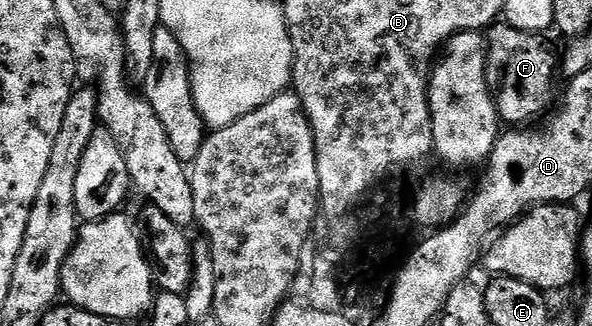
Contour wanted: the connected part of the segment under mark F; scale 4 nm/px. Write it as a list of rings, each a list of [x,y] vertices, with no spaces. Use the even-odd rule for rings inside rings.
[[[500,21],[487,32],[486,38],[488,85],[492,88],[492,99],[501,120],[508,125],[528,125],[547,116],[554,107],[552,98],[558,95],[552,88],[556,71],[558,75],[558,51],[552,48],[550,40],[544,39],[548,37],[534,31],[519,31],[506,21]]]

